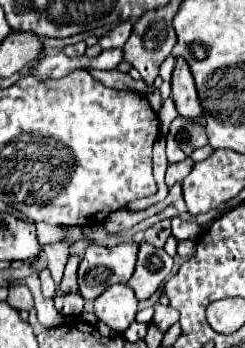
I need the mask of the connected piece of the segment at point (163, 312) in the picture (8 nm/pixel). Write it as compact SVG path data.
M154 304L154 310L156 310L156 314L154 314L152 322L154 322L162 332L166 332L172 324L178 322L178 312L176 312L174 308L162 306L162 304Z

